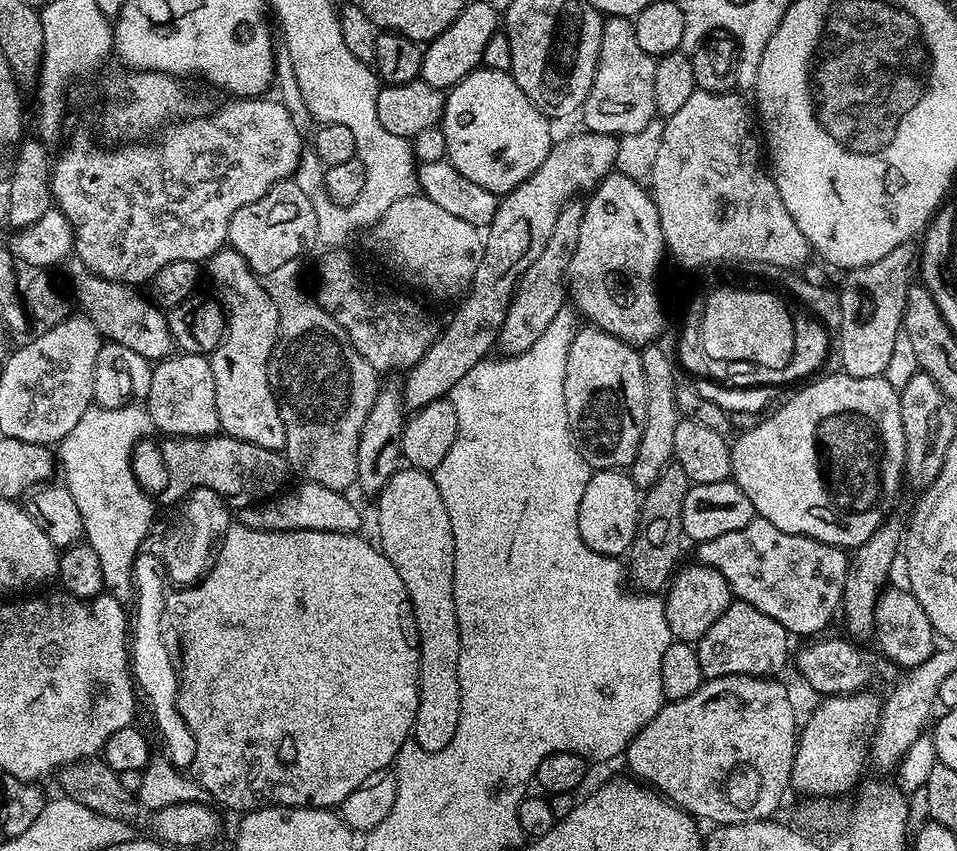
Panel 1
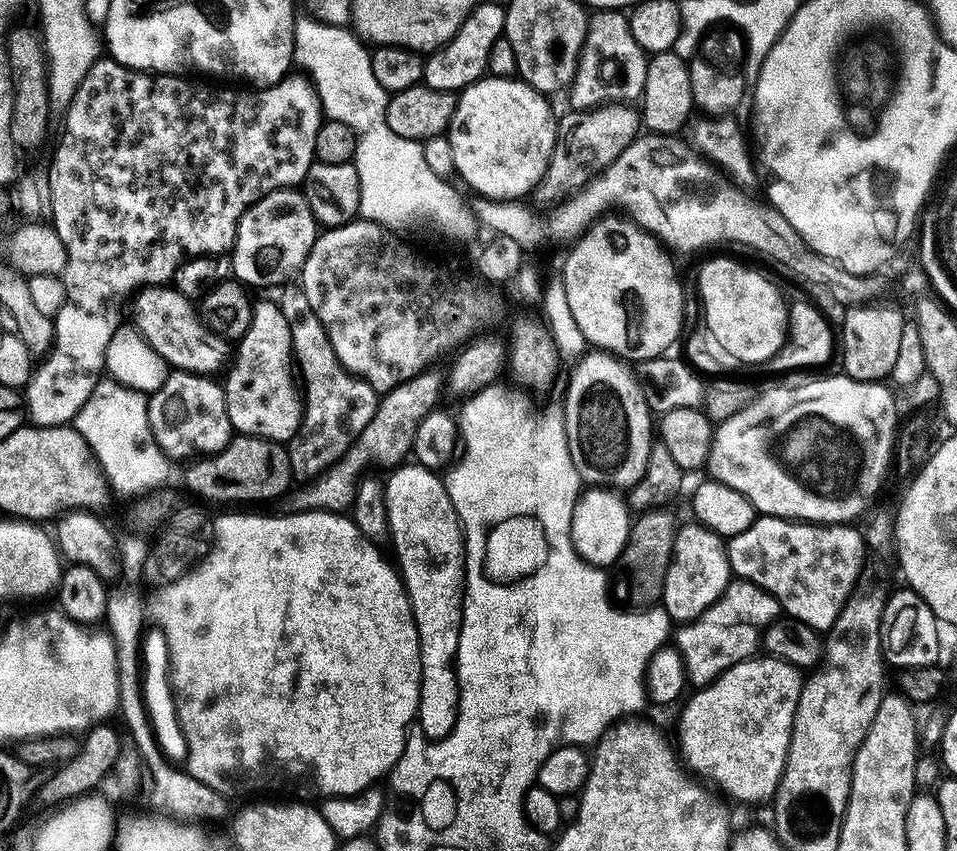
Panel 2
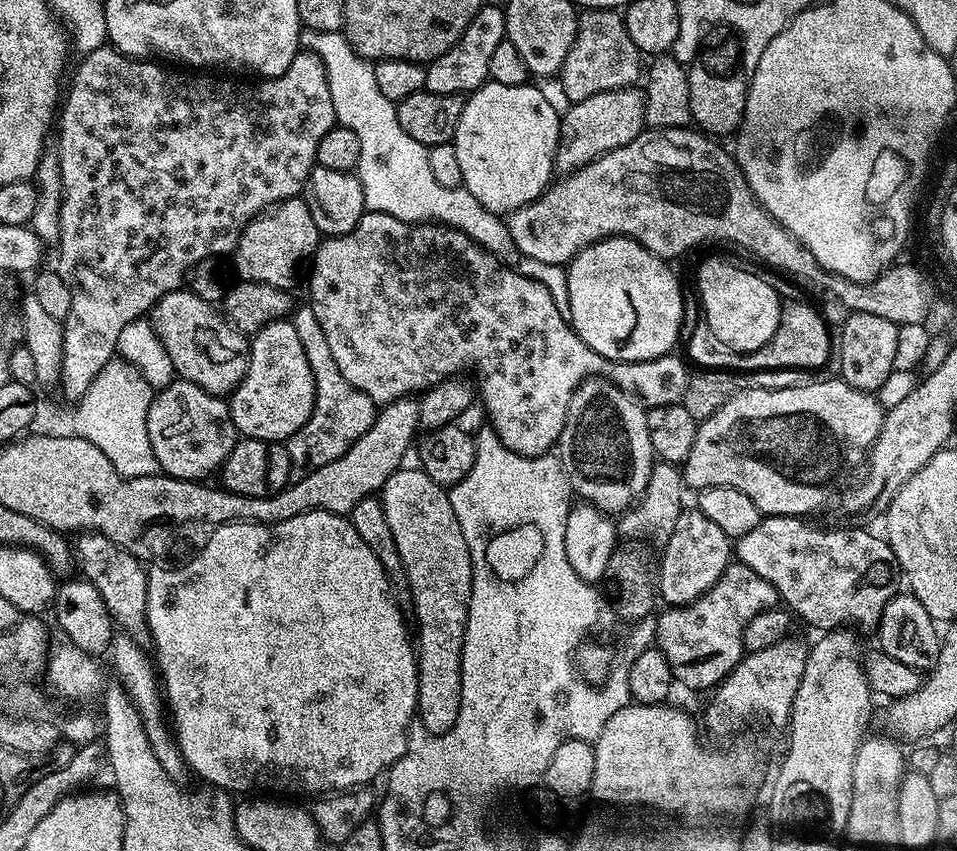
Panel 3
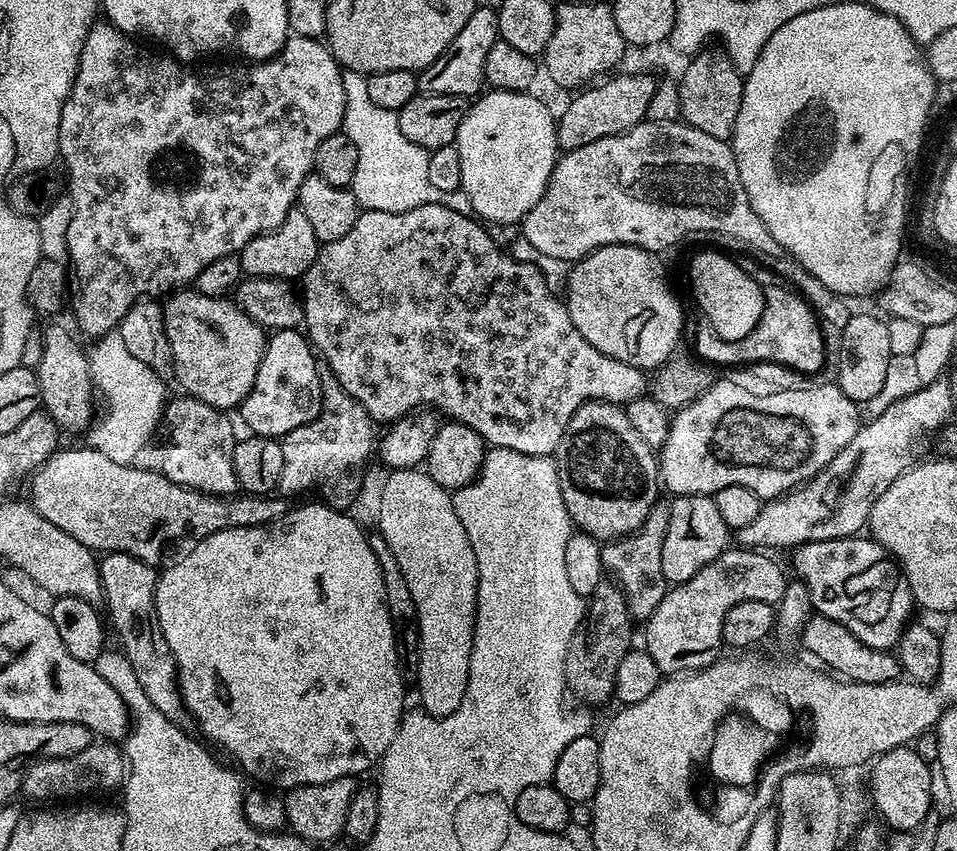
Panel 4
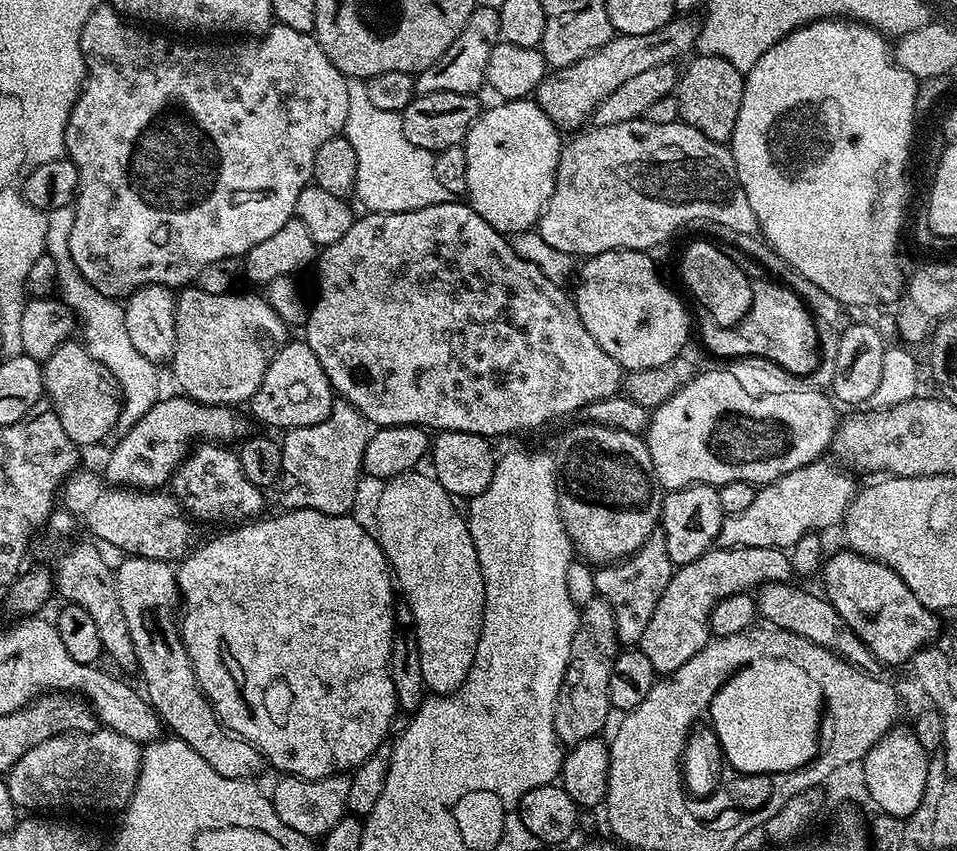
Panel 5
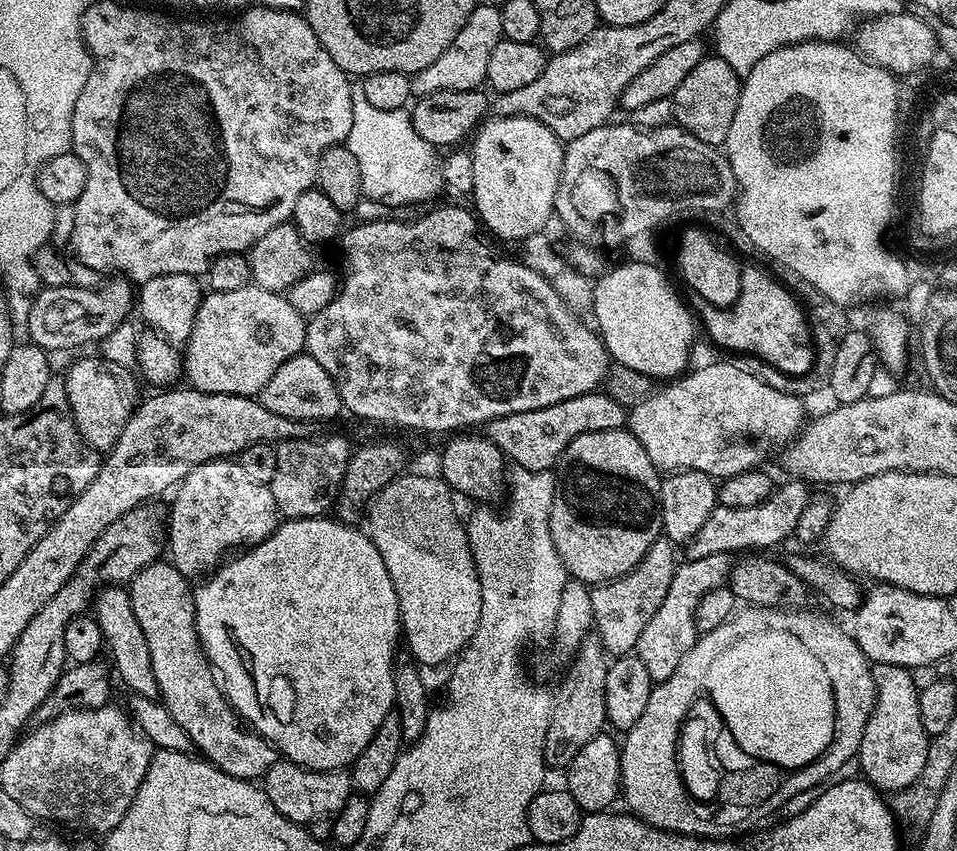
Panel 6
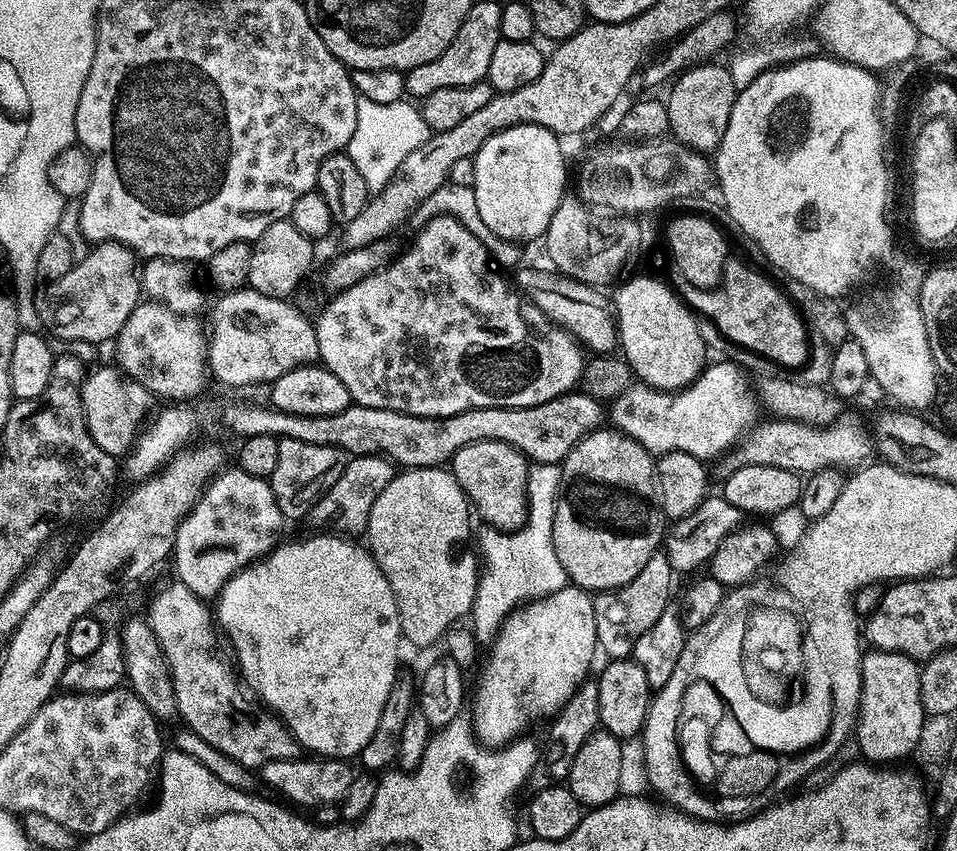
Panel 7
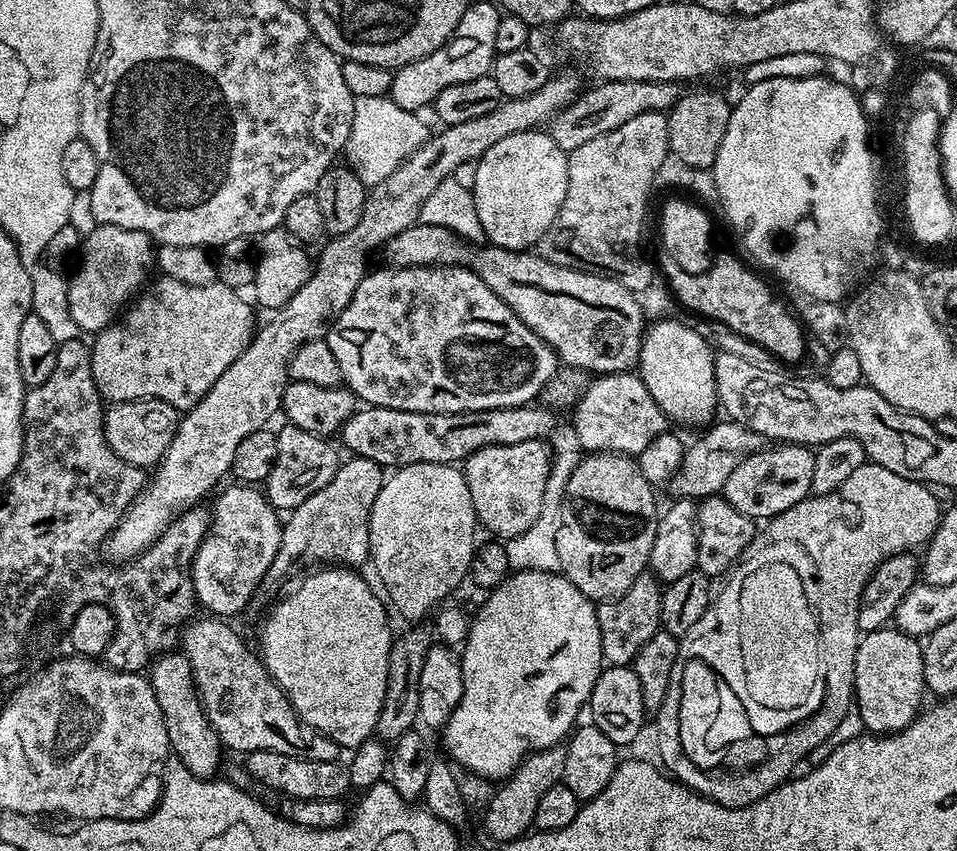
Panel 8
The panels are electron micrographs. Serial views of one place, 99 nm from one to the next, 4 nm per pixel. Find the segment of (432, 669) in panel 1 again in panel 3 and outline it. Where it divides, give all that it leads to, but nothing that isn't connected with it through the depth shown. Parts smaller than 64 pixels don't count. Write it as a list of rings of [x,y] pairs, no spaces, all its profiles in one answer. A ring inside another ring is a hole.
[[[401,466],[396,469],[382,489],[382,503],[386,510],[386,522],[390,522],[390,534],[394,534],[394,546],[402,558],[404,573],[408,579],[408,588],[412,592],[412,612],[416,616],[418,636],[418,655],[416,671],[418,672],[418,694],[416,710],[418,724],[425,732],[440,736],[449,732],[458,722],[458,710],[462,702],[462,646],[464,631],[468,621],[468,603],[472,593],[472,563],[462,526],[454,518],[454,506],[450,506],[448,492],[442,485],[436,484],[419,467]]]

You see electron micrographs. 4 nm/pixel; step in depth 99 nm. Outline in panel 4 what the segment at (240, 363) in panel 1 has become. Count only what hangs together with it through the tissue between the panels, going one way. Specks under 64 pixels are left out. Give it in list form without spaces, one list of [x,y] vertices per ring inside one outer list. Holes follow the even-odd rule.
[[[281,328],[267,337],[262,362],[258,366],[258,374],[254,378],[254,386],[250,394],[238,406],[238,413],[244,419],[247,431],[254,436],[271,436],[283,438],[290,430],[298,426],[306,426],[320,412],[320,368],[318,356],[307,335],[294,328]]]

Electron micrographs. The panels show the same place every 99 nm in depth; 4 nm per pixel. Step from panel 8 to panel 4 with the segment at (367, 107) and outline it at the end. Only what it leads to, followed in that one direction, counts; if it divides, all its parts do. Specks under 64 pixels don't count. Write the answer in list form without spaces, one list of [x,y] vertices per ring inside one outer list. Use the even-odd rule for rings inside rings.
[[[344,72],[344,86],[349,91],[342,131],[354,146],[358,146],[358,170],[350,185],[357,205],[370,212],[405,212],[418,206],[441,203],[442,193],[430,186],[430,174],[426,171],[429,149],[410,142],[410,138],[402,134],[397,113],[379,110],[356,112],[356,92],[352,90],[363,89],[364,81],[365,77],[358,72]]]

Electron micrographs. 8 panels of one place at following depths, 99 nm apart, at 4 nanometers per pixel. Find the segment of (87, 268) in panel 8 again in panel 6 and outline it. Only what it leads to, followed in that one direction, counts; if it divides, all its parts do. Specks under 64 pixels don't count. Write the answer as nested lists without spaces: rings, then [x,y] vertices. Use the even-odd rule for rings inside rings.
[[[112,278],[109,284],[101,283],[99,287],[78,288],[71,283],[61,288],[41,287],[35,298],[35,303],[30,306],[29,334],[31,343],[37,344],[49,354],[64,352],[67,348],[80,348],[83,344],[102,342],[119,324],[129,319],[128,311],[134,308],[134,288],[129,281],[123,278]]]

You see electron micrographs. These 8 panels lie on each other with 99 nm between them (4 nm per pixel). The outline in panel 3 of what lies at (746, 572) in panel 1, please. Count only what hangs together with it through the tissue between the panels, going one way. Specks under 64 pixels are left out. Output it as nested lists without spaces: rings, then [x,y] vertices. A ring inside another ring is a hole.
[[[764,516],[750,534],[735,541],[734,556],[754,574],[766,578],[777,597],[797,617],[800,615],[819,630],[840,630],[845,626],[875,629],[885,606],[898,592],[892,549],[887,539],[877,536],[860,528],[823,532],[811,528],[799,516]]]

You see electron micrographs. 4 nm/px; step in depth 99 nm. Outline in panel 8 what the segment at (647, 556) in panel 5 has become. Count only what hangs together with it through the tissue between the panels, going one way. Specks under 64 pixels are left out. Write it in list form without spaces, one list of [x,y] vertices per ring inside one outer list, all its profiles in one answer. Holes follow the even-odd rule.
[[[645,570],[641,576],[634,578],[634,583],[626,594],[622,594],[613,600],[601,600],[596,604],[596,617],[598,618],[598,634],[602,642],[602,654],[604,655],[604,664],[608,666],[628,666],[635,660],[638,650],[654,638],[654,634],[661,631],[660,615],[662,614],[662,585],[651,571]]]

